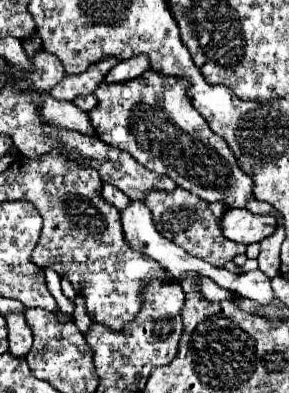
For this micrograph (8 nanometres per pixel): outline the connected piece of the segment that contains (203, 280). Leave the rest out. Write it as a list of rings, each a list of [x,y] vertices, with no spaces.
[[[200,277],[200,291],[202,291],[202,295],[204,295],[208,301],[212,301],[212,303],[220,303],[220,301],[230,299],[230,297],[236,299],[234,293],[226,291],[226,289],[220,289],[214,281],[208,281],[208,277]]]

